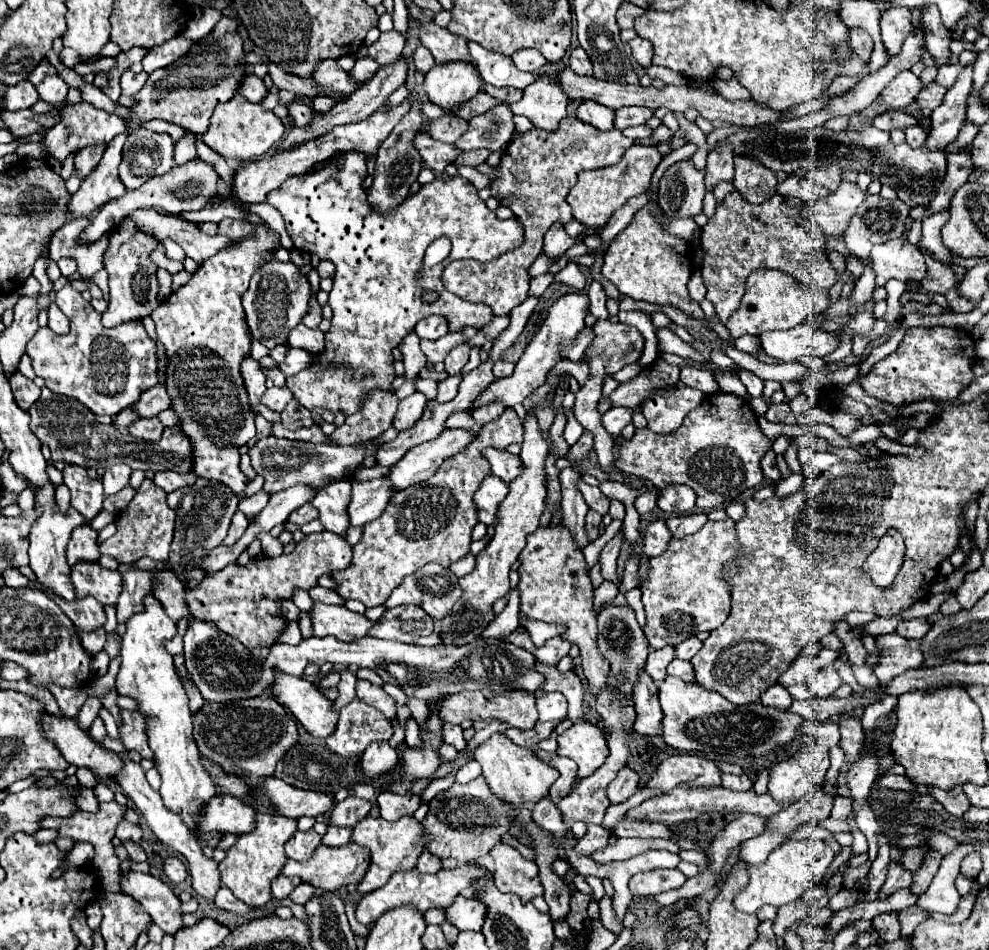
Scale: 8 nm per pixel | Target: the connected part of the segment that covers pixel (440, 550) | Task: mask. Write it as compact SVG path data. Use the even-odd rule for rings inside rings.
M506 408L500 418L484 424L478 438L470 446L466 446L462 452L446 458L432 478L428 478L420 484L414 484L406 490L398 490L392 496L390 506L382 512L382 516L364 526L362 540L352 548L354 558L352 558L350 568L334 572L334 578L340 582L336 592L344 600L360 600L368 608L374 608L374 606L380 606L388 600L390 592L398 586L398 582L402 582L404 576L414 574L424 564L438 562L448 568L452 562L466 556L470 552L470 544L472 544L472 530L478 524L478 508L474 504L474 492L478 490L482 480L492 474L488 460L482 456L482 450L484 448L506 450L506 446L510 446L514 442L522 442L522 424L520 424L516 412L512 408Z

